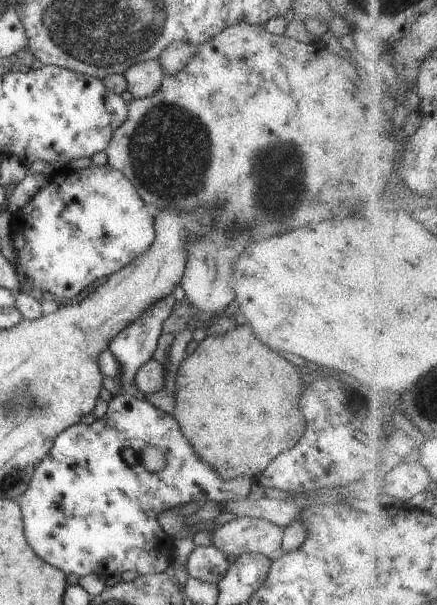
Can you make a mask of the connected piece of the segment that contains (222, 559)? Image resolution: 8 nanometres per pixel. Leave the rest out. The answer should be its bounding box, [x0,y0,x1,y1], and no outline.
[185,545,228,584]

